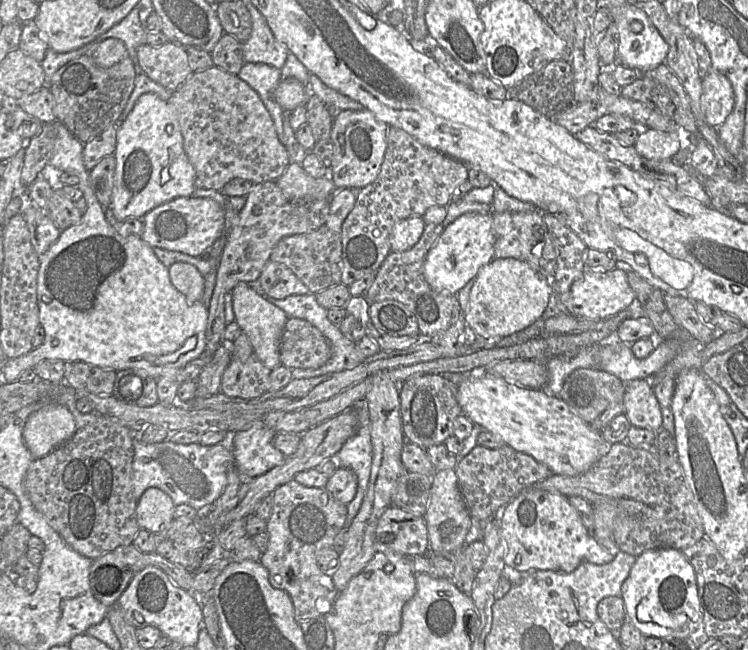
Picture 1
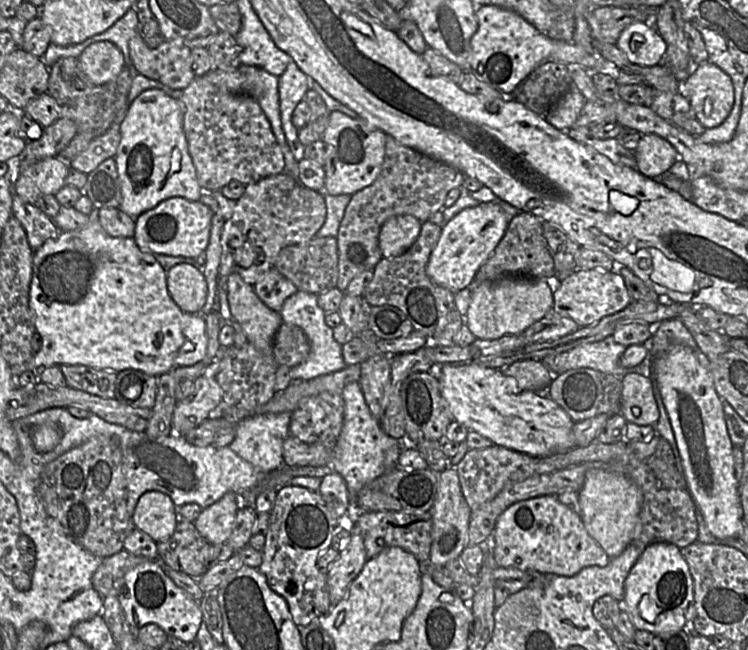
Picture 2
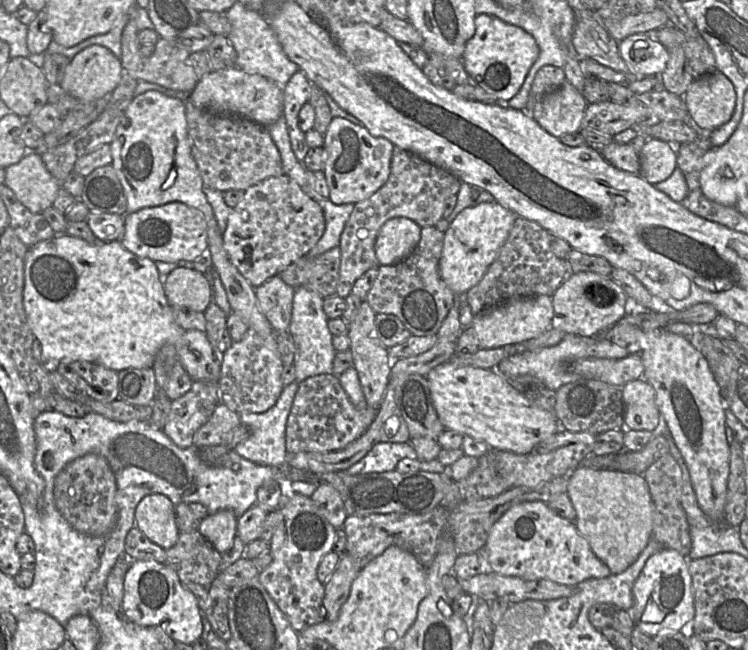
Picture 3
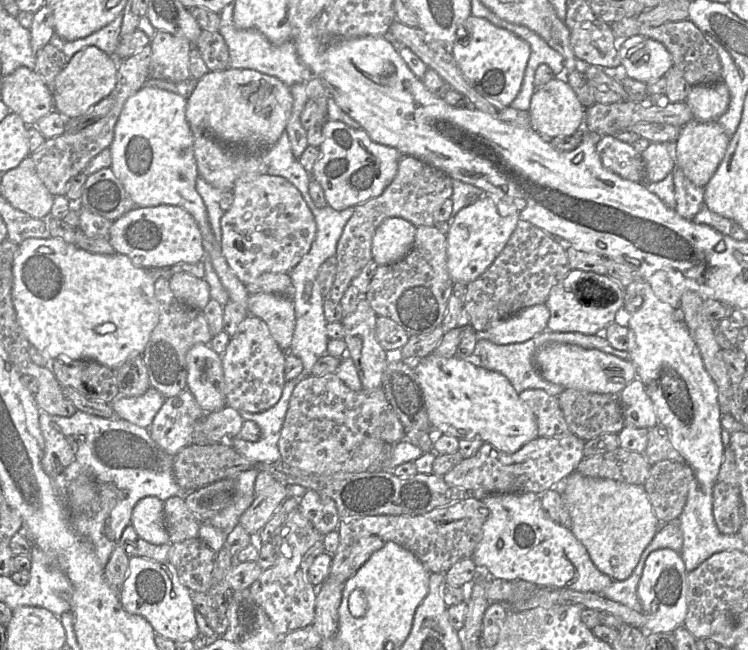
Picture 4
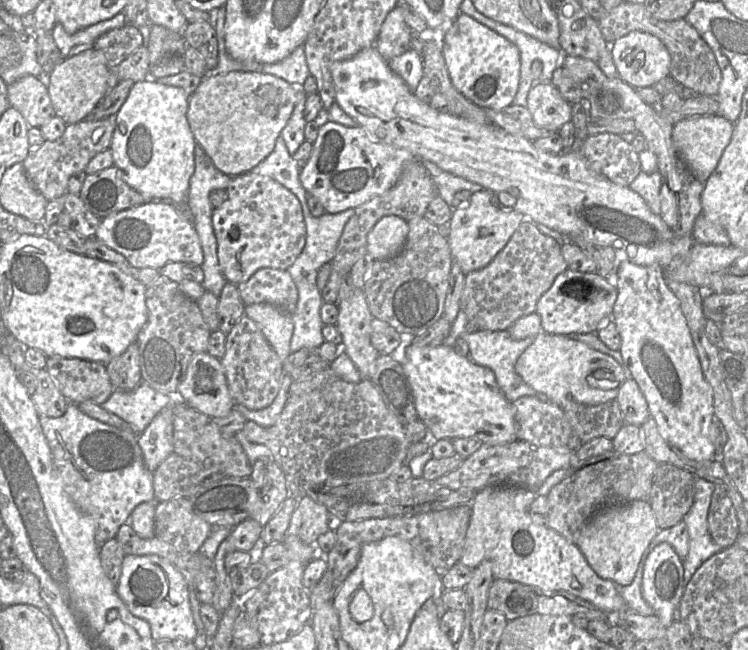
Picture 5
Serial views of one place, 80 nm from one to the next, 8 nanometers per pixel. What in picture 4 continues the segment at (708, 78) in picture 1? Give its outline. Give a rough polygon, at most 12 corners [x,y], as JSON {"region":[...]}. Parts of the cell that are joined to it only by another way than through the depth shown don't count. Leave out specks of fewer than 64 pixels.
{"region":[[723,81],[691,87],[693,120],[717,121],[729,107]]}

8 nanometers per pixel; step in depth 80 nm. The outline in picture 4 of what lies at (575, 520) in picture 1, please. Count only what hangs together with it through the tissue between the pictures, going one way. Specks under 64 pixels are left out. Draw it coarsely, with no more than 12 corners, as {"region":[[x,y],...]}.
{"region":[[539,496],[481,497],[472,555],[496,579],[602,594],[570,528]]}

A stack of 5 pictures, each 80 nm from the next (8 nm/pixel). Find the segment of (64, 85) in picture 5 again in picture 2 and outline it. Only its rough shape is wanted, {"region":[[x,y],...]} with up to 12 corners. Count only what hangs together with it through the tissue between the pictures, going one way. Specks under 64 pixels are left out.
{"region":[[109,41],[88,46],[79,66],[95,85],[116,80],[121,50]]}

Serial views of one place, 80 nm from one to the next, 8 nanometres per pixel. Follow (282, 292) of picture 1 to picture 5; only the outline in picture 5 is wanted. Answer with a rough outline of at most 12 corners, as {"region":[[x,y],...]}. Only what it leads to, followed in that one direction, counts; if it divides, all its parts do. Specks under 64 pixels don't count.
{"region":[[268,303],[247,305],[279,359],[291,353],[292,315]]}

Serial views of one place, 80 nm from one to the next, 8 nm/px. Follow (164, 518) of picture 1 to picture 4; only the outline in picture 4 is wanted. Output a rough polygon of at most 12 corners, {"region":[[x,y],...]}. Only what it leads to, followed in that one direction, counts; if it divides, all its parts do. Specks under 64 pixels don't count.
{"region":[[141,498],[132,510],[131,526],[153,545],[169,543],[164,502]]}

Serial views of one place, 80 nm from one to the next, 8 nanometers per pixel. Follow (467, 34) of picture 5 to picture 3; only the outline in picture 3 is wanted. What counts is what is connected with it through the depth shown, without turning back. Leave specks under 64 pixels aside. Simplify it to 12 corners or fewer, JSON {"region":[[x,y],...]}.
{"region":[[477,14],[461,60],[509,101],[539,55],[534,37]]}

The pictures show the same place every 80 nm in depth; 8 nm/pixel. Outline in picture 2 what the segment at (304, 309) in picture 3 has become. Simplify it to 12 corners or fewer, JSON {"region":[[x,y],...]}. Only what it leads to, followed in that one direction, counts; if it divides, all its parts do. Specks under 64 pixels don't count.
{"region":[[316,294],[284,301],[283,323],[300,327],[311,346],[290,369],[293,381],[347,367]]}

